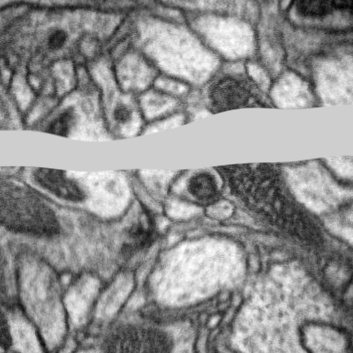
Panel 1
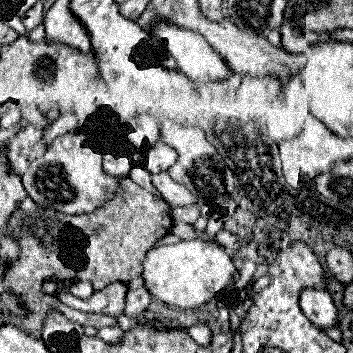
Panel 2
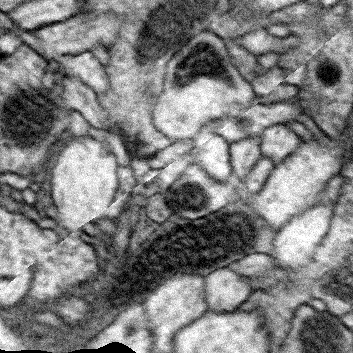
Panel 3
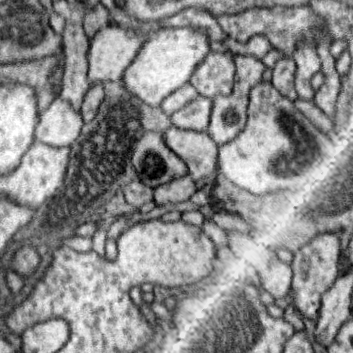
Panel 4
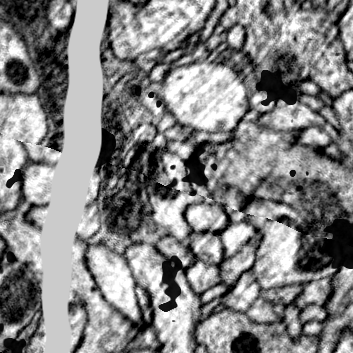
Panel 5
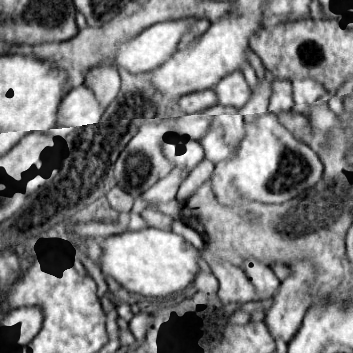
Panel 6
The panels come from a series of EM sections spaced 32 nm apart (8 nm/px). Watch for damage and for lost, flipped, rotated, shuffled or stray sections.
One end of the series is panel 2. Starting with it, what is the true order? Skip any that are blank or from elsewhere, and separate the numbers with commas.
2, 5, 6, 3, 1, 4

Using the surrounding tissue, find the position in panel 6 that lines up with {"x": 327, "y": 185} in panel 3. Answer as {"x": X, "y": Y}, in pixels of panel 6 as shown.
{"x": 199, "y": 33}

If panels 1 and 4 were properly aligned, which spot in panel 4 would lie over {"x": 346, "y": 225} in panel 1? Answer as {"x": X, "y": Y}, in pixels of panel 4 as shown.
{"x": 14, "y": 214}

